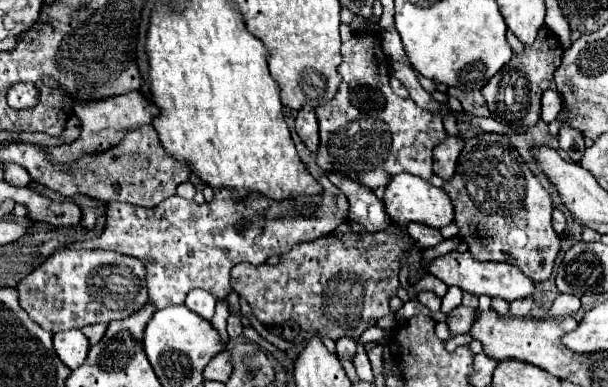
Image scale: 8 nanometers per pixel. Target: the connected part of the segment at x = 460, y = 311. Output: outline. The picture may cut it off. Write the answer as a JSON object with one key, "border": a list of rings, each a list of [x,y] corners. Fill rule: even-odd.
{"border":[[[458,306],[454,308],[448,318],[446,318],[446,324],[450,328],[450,334],[456,336],[456,334],[466,334],[474,322],[474,308],[468,308],[468,306]]]}

